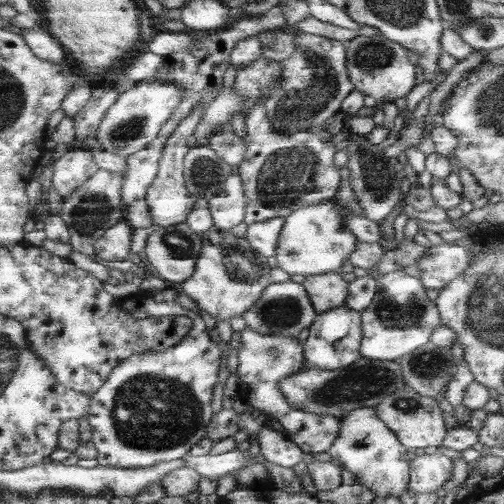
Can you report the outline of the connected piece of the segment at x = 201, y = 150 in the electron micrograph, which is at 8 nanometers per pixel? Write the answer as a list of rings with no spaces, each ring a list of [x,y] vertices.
[[[208,144],[193,147],[184,160],[188,190],[206,201],[221,192],[223,183],[233,174],[231,170],[231,165]]]

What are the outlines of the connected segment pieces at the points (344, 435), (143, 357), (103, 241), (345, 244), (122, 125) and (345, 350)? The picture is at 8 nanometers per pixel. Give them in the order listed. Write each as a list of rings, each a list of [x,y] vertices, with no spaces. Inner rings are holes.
[[[377,408],[352,411],[342,418],[342,429],[328,454],[350,470],[375,496],[399,498],[410,485],[409,450],[387,423],[379,419]]]
[[[165,287],[154,292],[139,291],[121,301],[122,310],[131,314],[135,320],[145,318],[165,318],[169,316],[187,316],[194,322],[191,334],[187,334],[179,345],[167,348],[163,352],[145,352],[135,354],[123,360],[111,372],[108,381],[94,394],[89,410],[89,422],[92,426],[92,443],[98,451],[99,465],[124,469],[155,466],[160,462],[184,458],[190,450],[207,437],[208,426],[213,422],[213,392],[219,382],[221,372],[221,350],[207,334],[203,318],[183,308],[177,300],[175,290]]]
[[[127,221],[119,222],[108,228],[106,233],[94,244],[95,255],[109,262],[127,261],[127,256],[131,252],[133,230],[134,227]]]
[[[330,198],[317,206],[305,206],[291,213],[286,219],[279,237],[276,261],[278,267],[289,275],[310,275],[340,273],[341,266],[350,260],[358,245],[358,238],[346,225],[342,206]]]
[[[146,80],[119,94],[97,129],[100,148],[122,157],[147,148],[159,136],[161,127],[172,117],[184,99],[186,88],[167,80]]]
[[[348,305],[320,314],[310,327],[310,335],[305,343],[305,358],[309,369],[335,370],[349,367],[361,357],[363,323],[361,313]]]

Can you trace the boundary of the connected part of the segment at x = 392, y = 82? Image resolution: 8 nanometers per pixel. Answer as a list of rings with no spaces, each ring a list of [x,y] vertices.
[[[381,34],[359,35],[347,42],[347,68],[356,90],[371,95],[382,104],[387,100],[403,98],[417,84],[417,68],[409,55],[409,49]]]

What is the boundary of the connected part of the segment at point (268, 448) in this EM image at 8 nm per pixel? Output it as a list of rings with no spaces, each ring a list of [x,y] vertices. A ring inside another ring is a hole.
[[[267,424],[258,432],[257,442],[262,456],[279,466],[293,468],[305,460],[305,451],[283,433]]]

